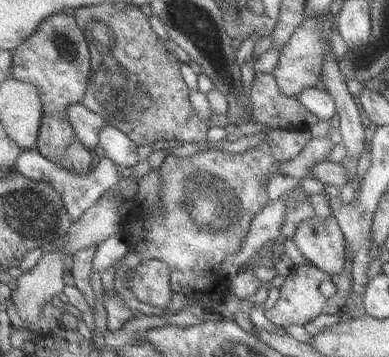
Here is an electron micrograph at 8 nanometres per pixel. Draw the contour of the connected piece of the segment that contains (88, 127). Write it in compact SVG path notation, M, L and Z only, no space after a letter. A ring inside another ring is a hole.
M76 103L76 105L68 107L68 118L74 126L80 143L97 152L99 150L100 130L107 125L104 116L88 110L82 103Z

